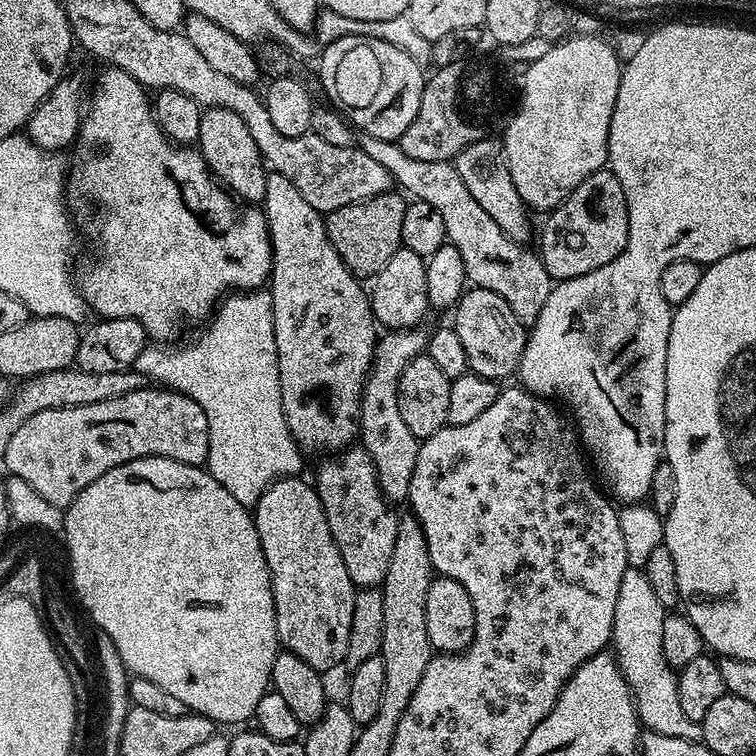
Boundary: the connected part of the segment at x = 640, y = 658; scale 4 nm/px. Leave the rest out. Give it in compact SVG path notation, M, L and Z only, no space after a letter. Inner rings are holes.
M627 568L622 574L622 586L618 586L618 606L614 606L611 651L621 674L626 678L640 723L649 732L666 734L683 740L702 741L703 730L695 720L682 714L682 702L678 702L678 676L662 654L662 622L666 609L650 586L643 568Z

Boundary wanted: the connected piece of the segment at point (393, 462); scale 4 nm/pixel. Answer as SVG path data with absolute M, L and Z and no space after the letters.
M424 326L414 328L393 328L385 331L377 339L372 355L372 369L364 383L360 395L360 419L358 421L358 440L370 454L374 470L378 474L378 486L384 499L389 502L407 501L410 478L414 474L414 462L418 462L421 441L410 434L410 429L398 411L398 382L402 370L410 366L413 358L421 355L428 346L429 329Z

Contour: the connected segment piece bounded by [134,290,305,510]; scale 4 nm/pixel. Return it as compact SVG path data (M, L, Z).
M240 290L225 295L203 328L204 333L193 344L153 343L150 350L138 354L134 370L147 381L159 382L173 392L194 398L194 402L202 406L210 430L207 470L226 486L226 490L230 490L230 494L234 494L234 498L238 498L238 502L242 502L244 508L252 510L275 480L299 477L305 459L300 445L286 426L286 414L282 410L271 291Z

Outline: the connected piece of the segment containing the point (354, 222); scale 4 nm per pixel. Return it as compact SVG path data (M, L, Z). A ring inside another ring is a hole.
M389 190L374 198L366 198L362 202L354 202L350 206L342 206L327 213L324 222L326 234L334 250L338 250L338 258L346 262L346 266L356 277L375 277L382 270L382 266L386 266L386 262L390 262L390 258L394 258L396 251L402 247L402 218L406 215L408 203L399 191Z

